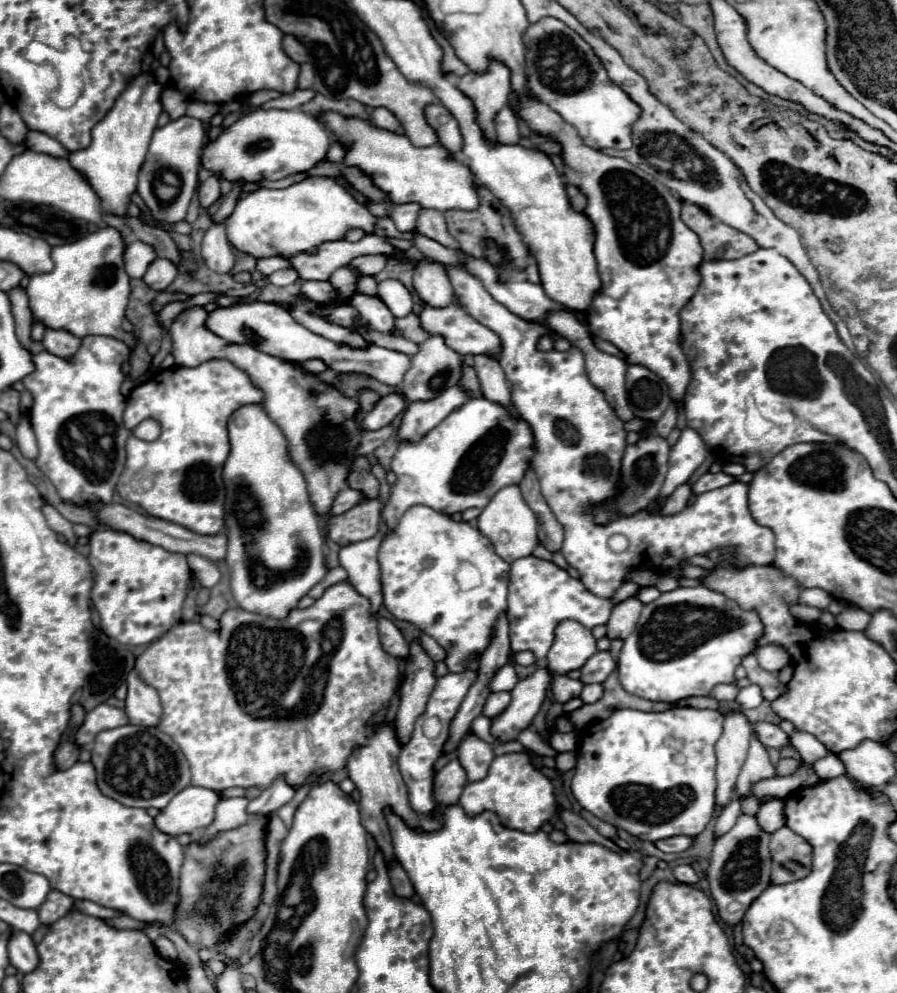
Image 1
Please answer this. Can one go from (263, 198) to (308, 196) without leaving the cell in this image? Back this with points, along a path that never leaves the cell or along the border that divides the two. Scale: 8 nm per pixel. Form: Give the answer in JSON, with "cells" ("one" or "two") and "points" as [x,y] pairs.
{"cells":"one","points":[[286,207]]}

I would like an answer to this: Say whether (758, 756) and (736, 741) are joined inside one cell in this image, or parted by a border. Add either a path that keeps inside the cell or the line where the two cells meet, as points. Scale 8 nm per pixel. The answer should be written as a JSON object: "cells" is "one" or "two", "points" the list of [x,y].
{"cells":"two","points":[[734,795],[736,781],[738,780],[738,775],[742,770],[742,765],[746,762],[749,749],[749,742],[751,739],[751,734],[753,733]]}

